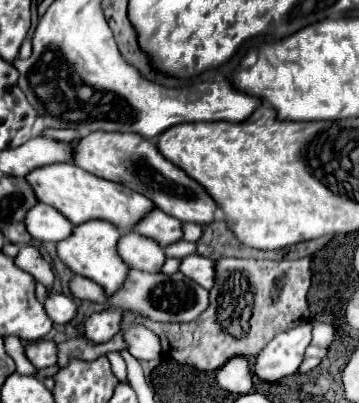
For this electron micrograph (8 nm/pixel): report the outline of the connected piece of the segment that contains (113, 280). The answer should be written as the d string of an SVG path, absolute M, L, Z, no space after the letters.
M91 220L87 224L75 226L71 238L63 240L57 244L59 258L79 276L91 278L95 284L99 284L105 292L105 296L113 296L127 280L129 276L129 266L121 260L117 252L117 242L121 238L121 232L113 226L107 224L105 220Z

